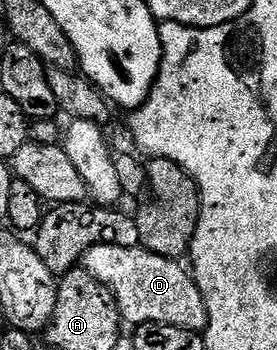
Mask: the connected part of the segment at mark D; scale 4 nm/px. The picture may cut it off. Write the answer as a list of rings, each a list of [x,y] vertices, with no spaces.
[[[98,245],[84,254],[82,267],[87,274],[93,275],[103,287],[108,288],[116,298],[121,320],[125,324],[139,325],[141,323],[165,323],[178,325],[187,331],[203,333],[208,328],[208,314],[202,293],[195,279],[187,270],[180,268],[175,259],[158,257],[158,253],[150,253],[143,247],[119,247],[118,245]]]

